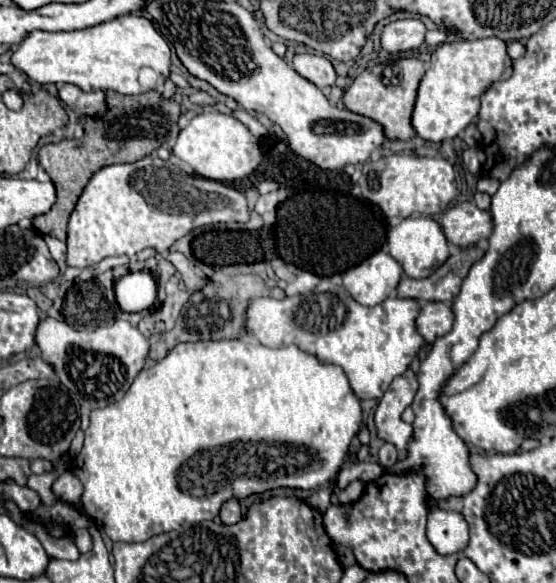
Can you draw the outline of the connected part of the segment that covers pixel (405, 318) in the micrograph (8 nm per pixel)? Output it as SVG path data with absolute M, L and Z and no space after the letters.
M321 282L313 294L299 294L283 300L255 298L247 310L247 332L269 348L295 344L299 350L313 354L319 362L337 364L349 378L357 398L381 398L391 380L403 374L411 360L425 344L417 332L415 318L419 302L389 296L385 302L367 308L351 298L343 286Z

